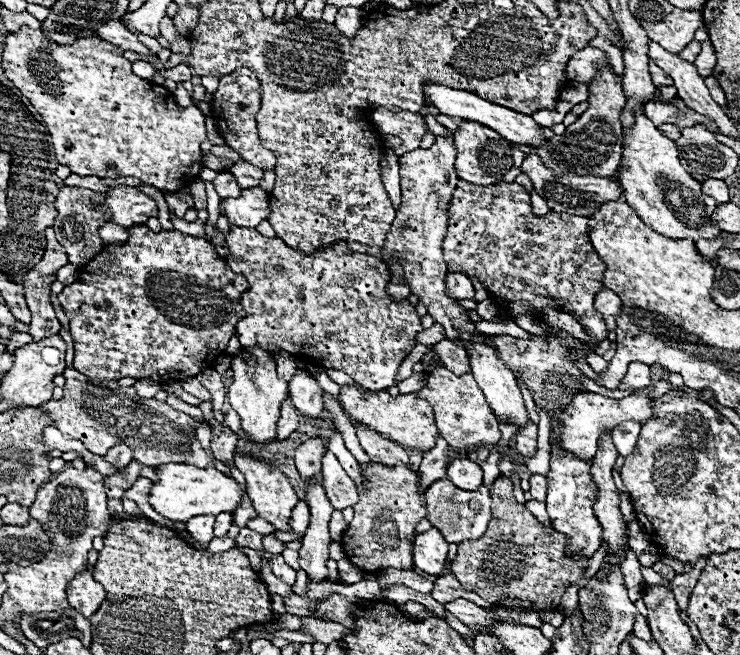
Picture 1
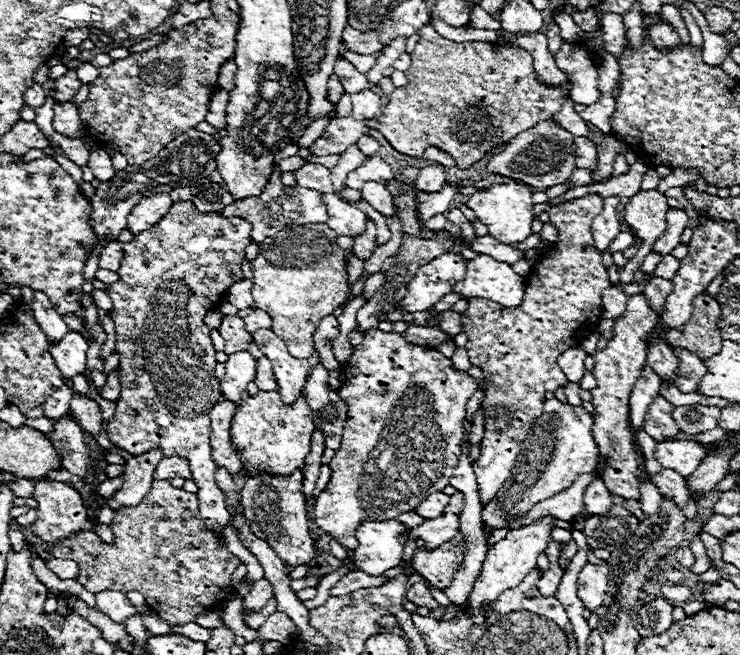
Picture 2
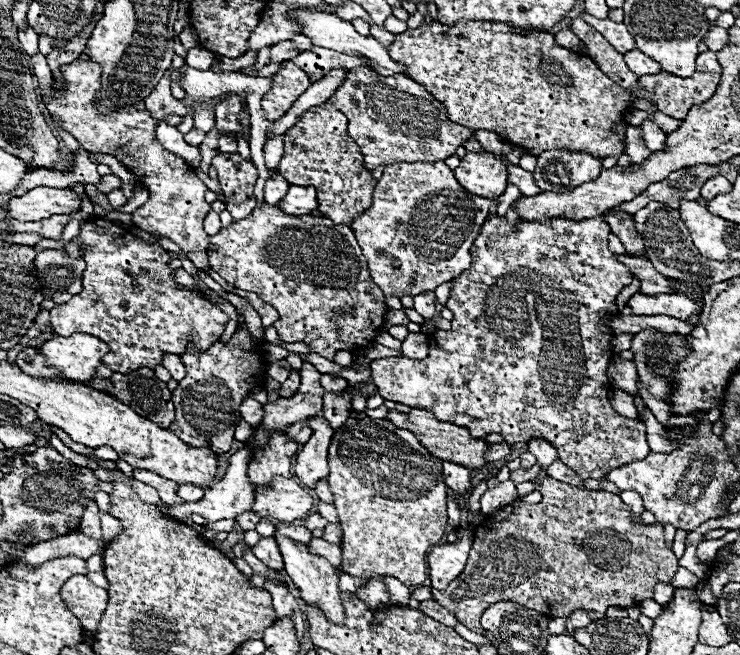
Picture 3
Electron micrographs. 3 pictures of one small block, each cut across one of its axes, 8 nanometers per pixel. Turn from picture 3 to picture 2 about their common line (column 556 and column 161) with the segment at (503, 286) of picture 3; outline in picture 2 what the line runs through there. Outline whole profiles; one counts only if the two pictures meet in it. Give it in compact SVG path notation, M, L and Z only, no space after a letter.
M174 202L174 204L172 204L172 210L168 210L168 214L166 214L162 220L158 220L158 224L154 224L150 230L144 230L142 234L134 236L132 242L126 242L126 244L124 244L124 254L126 254L126 258L122 260L122 266L120 266L120 270L118 270L120 280L108 286L108 294L110 294L112 304L114 304L114 308L112 308L112 312L110 312L110 318L112 318L114 324L116 324L116 352L122 356L122 358L120 358L120 386L122 386L122 396L120 396L120 400L118 400L118 406L116 406L116 416L110 420L110 424L108 424L108 428L106 428L108 440L110 440L114 446L122 448L124 452L132 454L132 456L144 454L144 452L148 452L148 450L152 450L152 448L160 448L164 456L182 456L182 458L188 458L190 472L192 472L192 482L198 486L196 496L198 496L198 506L200 506L200 518L204 520L206 530L210 530L210 532L214 532L214 534L228 524L228 512L226 512L224 496L222 496L220 488L216 486L216 478L214 478L214 474L216 474L216 464L212 462L212 456L210 456L212 448L210 448L210 444L208 444L208 434L210 434L210 418L208 418L208 412L210 412L210 408L220 400L222 390L220 390L218 380L214 378L214 366L216 366L214 354L216 354L216 350L214 350L214 346L212 346L212 342L210 342L210 328L204 324L204 316L206 316L208 310L212 310L212 308L224 298L226 288L228 288L232 282L238 282L238 280L244 278L244 274L242 274L242 270L240 270L240 264L242 264L244 258L246 258L246 256L244 256L244 248L246 248L248 244L252 244L252 240L250 240L250 230L252 230L252 226L250 226L248 222L244 222L242 218L236 218L236 216L226 218L226 216L222 216L220 212L200 214L200 212L194 210L194 204L192 204L192 202Z

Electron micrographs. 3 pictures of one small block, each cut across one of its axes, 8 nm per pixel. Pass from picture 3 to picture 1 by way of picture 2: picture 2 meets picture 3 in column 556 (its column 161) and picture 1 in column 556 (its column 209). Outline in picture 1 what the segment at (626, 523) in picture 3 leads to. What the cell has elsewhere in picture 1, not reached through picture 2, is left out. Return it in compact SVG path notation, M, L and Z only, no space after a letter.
M500 476L492 488L492 520L482 538L462 542L450 570L464 590L476 592L494 606L526 608L526 610L556 610L566 588L584 578L588 558L582 554L568 556L568 538L554 528L538 522L524 504L512 496L512 482Z

